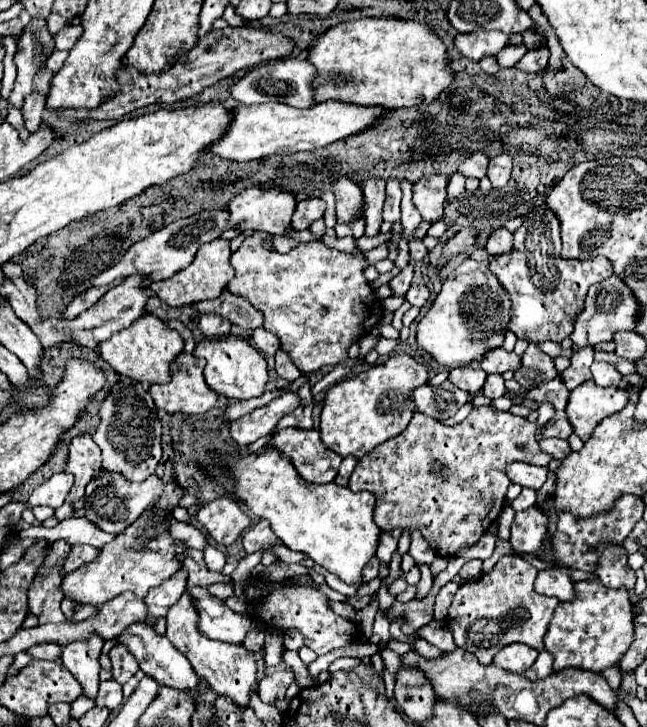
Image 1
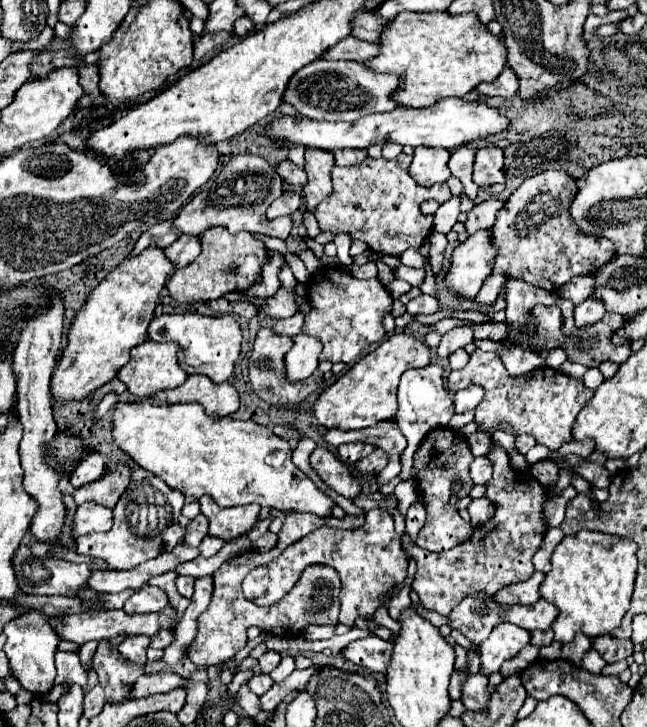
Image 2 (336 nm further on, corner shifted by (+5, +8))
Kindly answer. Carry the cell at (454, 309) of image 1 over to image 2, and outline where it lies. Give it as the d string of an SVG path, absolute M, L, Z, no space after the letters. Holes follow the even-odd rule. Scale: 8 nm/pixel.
M480 230L454 248L450 268L444 276L444 288L448 292L468 302L476 298L480 286L494 266L496 250L490 244L490 232Z

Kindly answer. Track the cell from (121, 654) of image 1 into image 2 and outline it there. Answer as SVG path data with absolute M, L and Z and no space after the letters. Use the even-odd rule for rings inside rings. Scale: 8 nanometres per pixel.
M100 640L92 666L110 702L124 702L126 692L144 674L144 666L128 662L116 648L110 646L110 640Z

